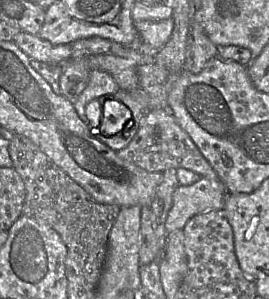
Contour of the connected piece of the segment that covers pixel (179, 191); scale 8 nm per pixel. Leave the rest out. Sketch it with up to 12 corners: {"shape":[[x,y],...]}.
{"shape":[[218,180],[179,185],[165,221],[168,233],[190,218],[223,209],[228,196]]}

